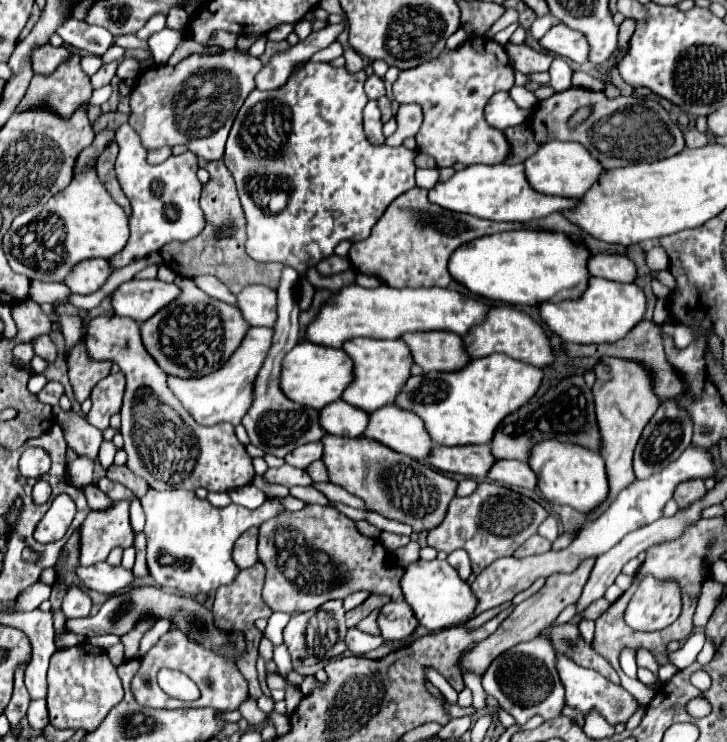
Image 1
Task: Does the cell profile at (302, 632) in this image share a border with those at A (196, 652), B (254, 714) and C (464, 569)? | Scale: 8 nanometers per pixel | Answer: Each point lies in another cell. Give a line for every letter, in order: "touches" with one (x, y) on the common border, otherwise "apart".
A: apart
B: apart
C: apart

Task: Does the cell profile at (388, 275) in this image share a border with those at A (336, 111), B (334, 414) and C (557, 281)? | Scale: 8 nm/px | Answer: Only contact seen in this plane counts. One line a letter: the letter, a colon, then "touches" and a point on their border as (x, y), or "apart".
A: touches (382, 214)
B: apart
C: touches (473, 240)

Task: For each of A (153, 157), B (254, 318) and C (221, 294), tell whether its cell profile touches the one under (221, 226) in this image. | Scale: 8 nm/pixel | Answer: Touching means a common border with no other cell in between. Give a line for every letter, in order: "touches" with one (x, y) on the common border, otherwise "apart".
A: apart
B: touches (255, 284)
C: touches (219, 280)

